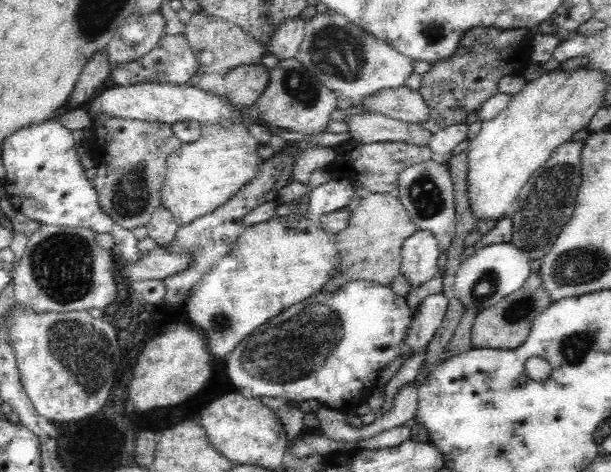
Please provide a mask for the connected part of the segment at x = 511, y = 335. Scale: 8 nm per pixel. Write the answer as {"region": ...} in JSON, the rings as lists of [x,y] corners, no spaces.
{"region":[[[532,271],[526,282],[517,291],[505,296],[494,306],[478,312],[471,328],[473,347],[510,350],[520,346],[525,342],[534,319],[552,303],[553,300],[550,299],[550,295],[546,294],[546,289],[542,285],[540,273]]]}

